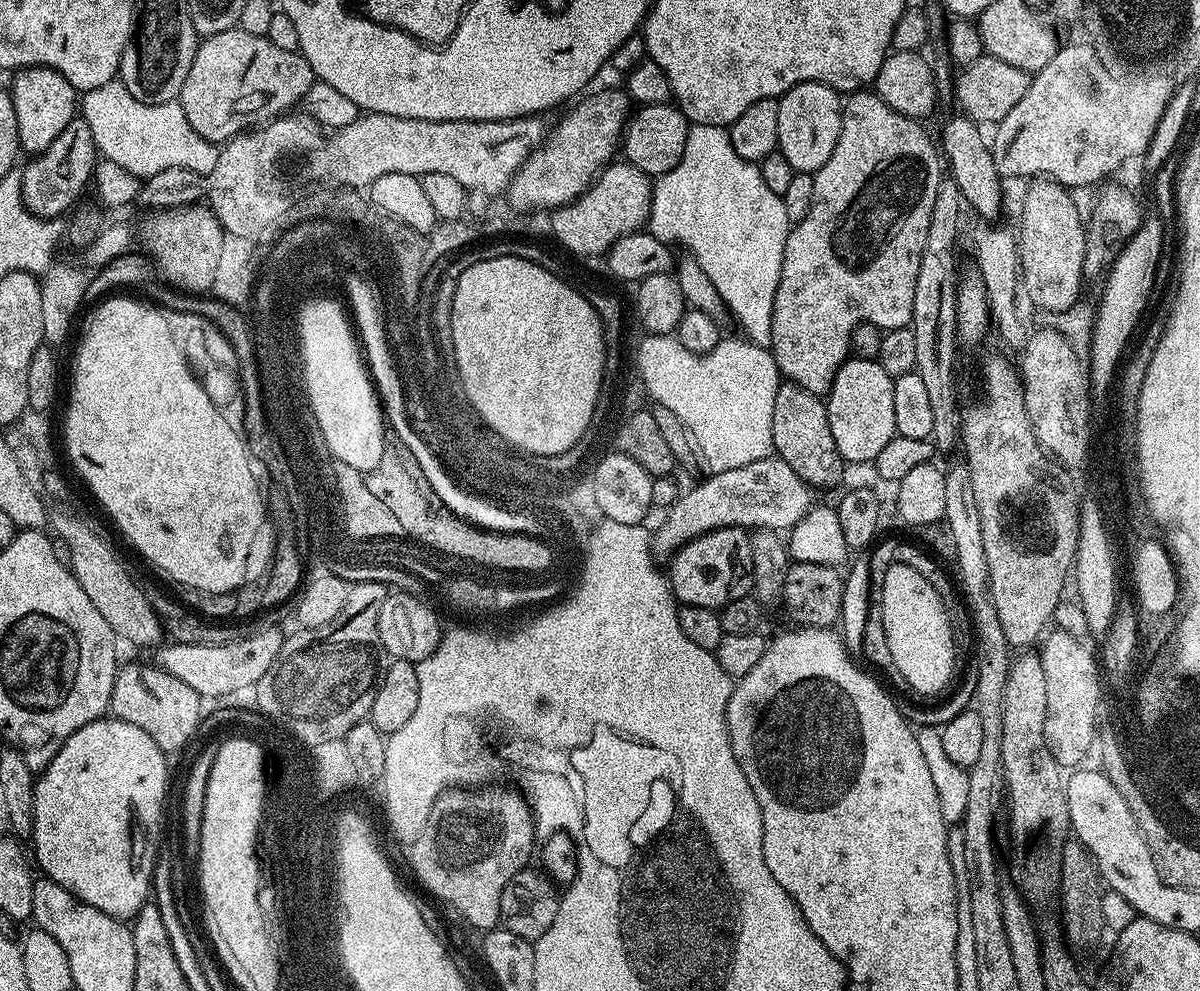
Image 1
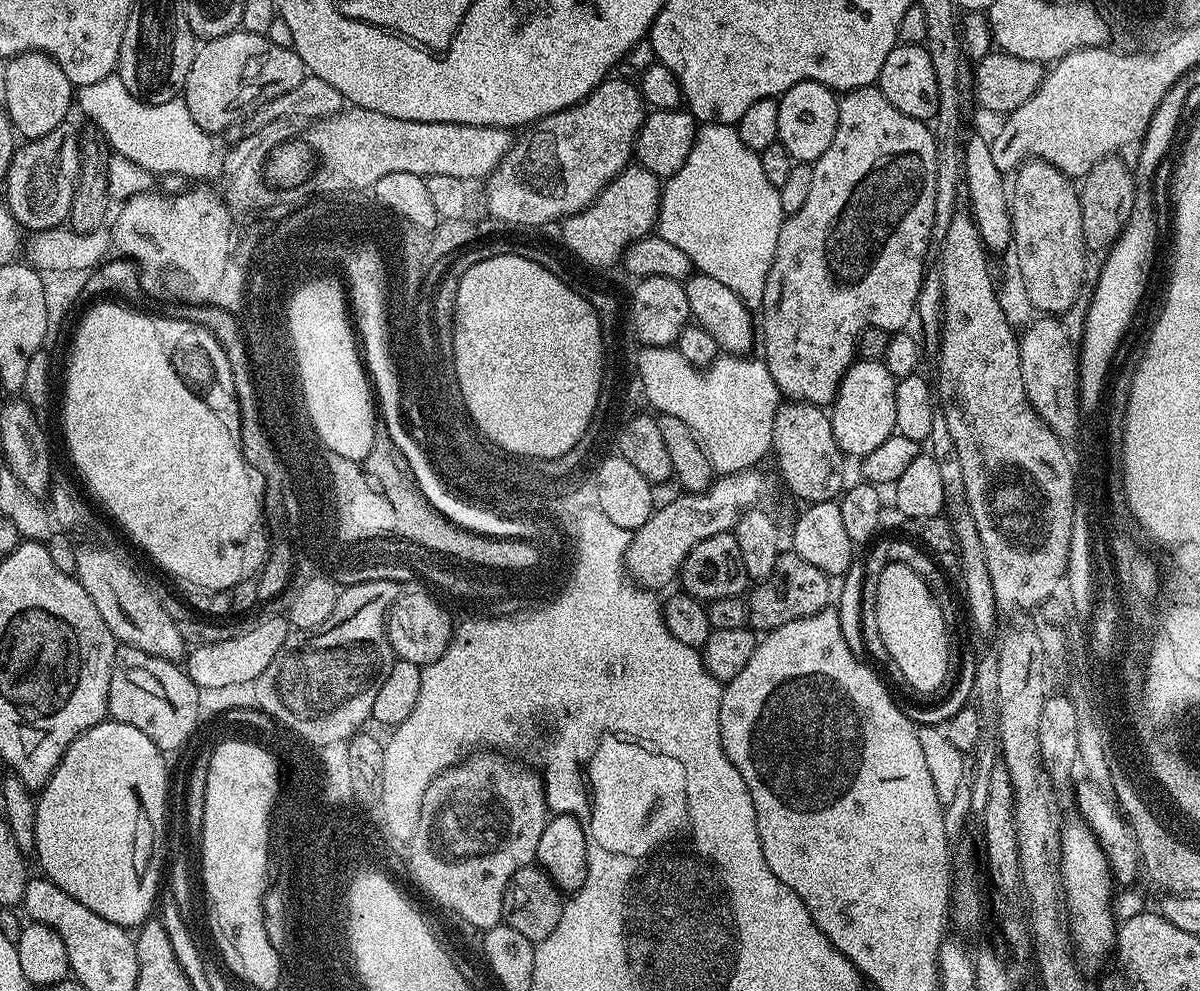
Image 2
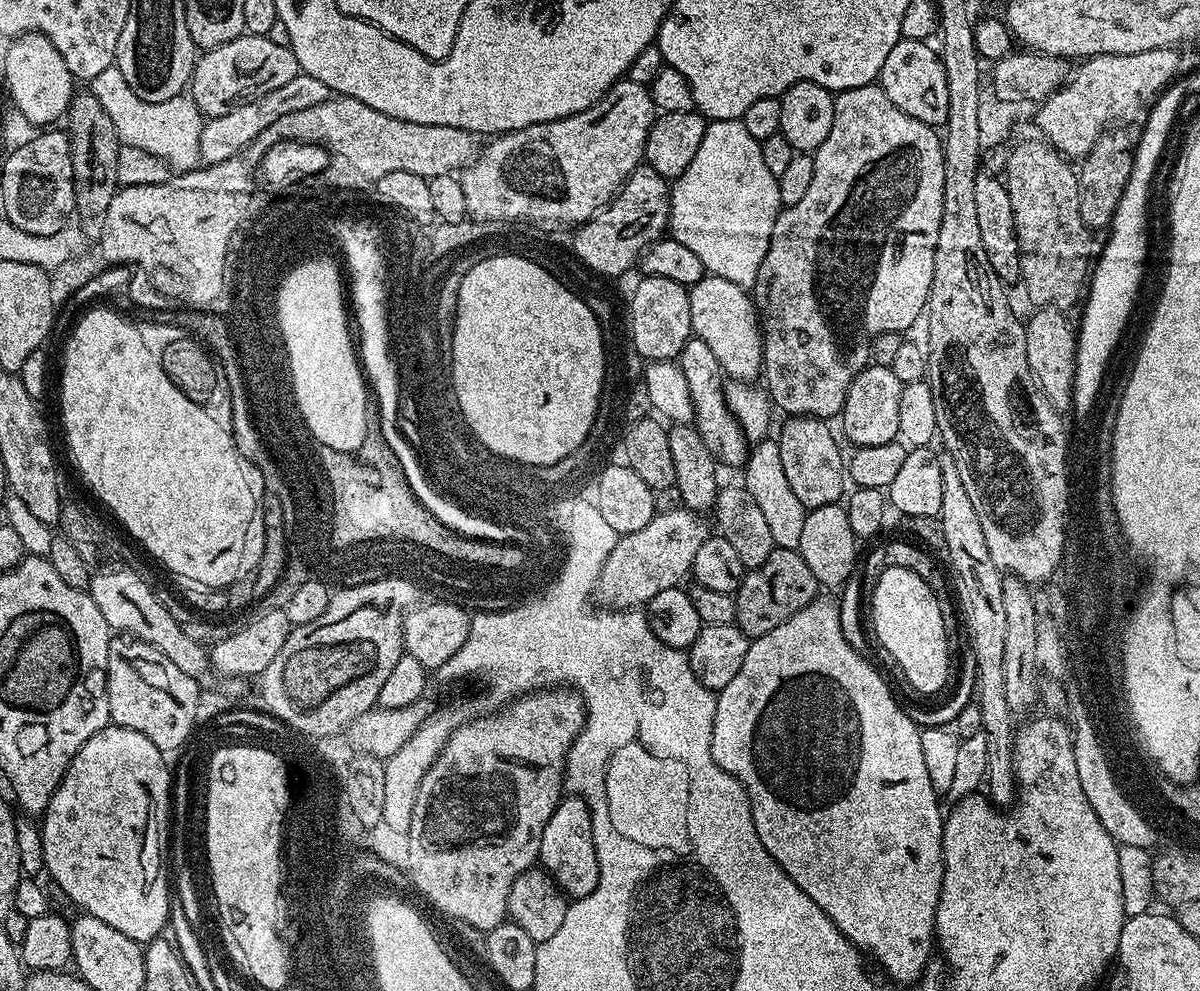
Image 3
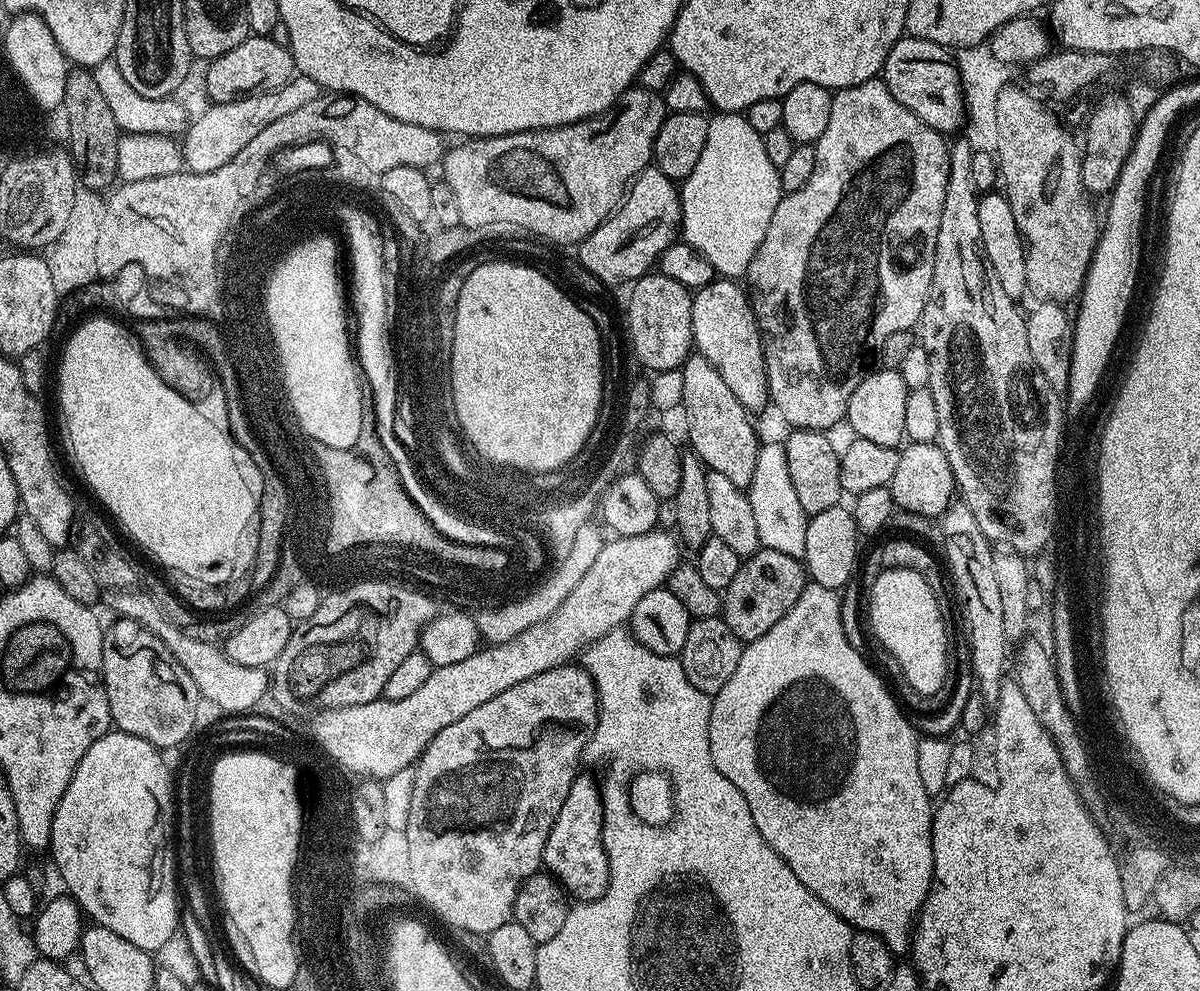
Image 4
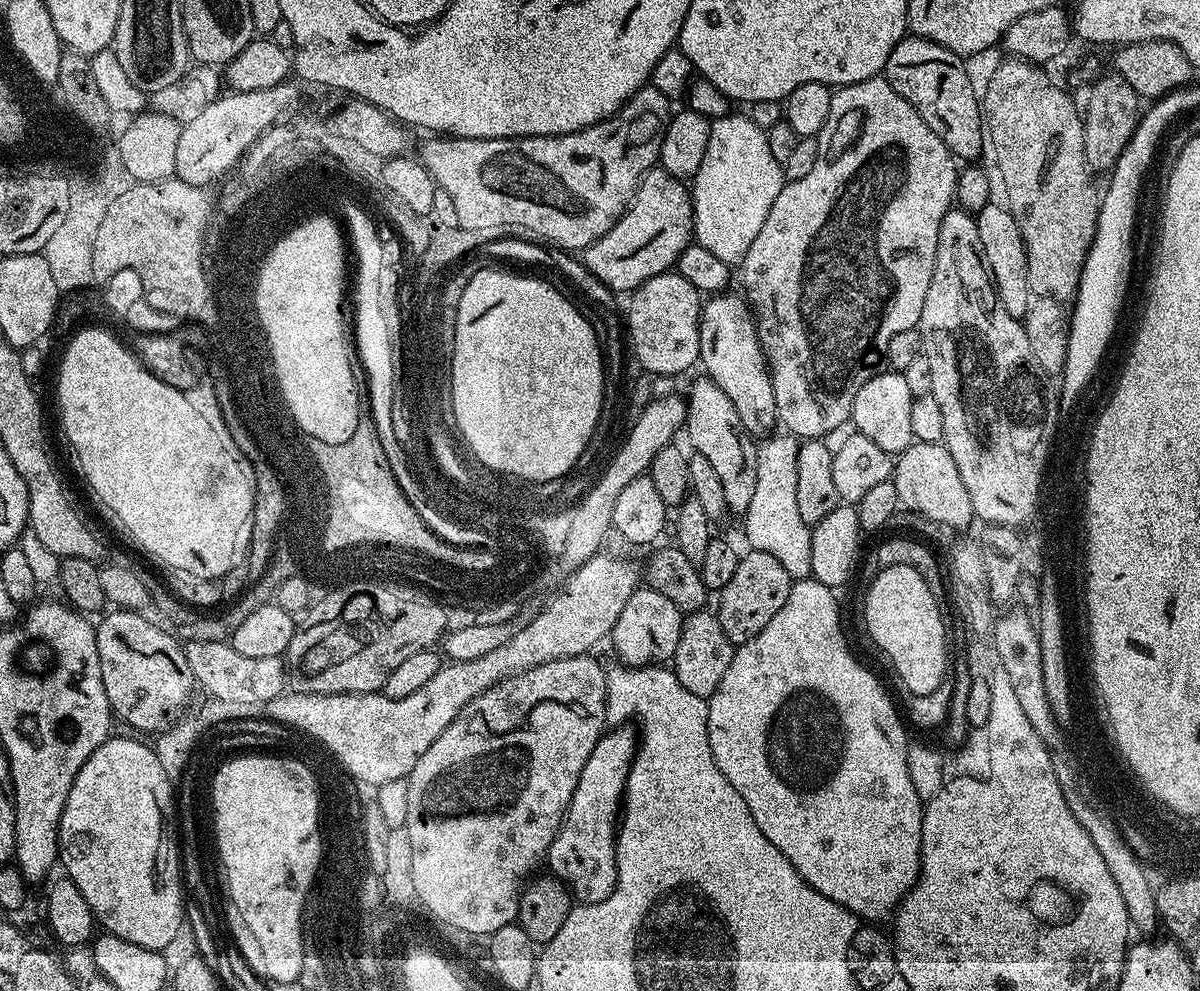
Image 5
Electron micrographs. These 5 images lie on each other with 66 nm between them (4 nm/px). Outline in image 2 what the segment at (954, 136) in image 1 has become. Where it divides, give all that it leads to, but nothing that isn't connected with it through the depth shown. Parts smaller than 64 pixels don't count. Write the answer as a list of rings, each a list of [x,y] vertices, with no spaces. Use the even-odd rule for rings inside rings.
[[[975,134],[962,144],[962,184],[968,188],[968,204],[972,207],[970,217],[976,224],[980,240],[989,253],[1009,251],[1012,248],[1012,209],[1010,192],[1004,189],[1005,173],[994,166],[994,158],[990,154],[991,144],[982,142]]]

